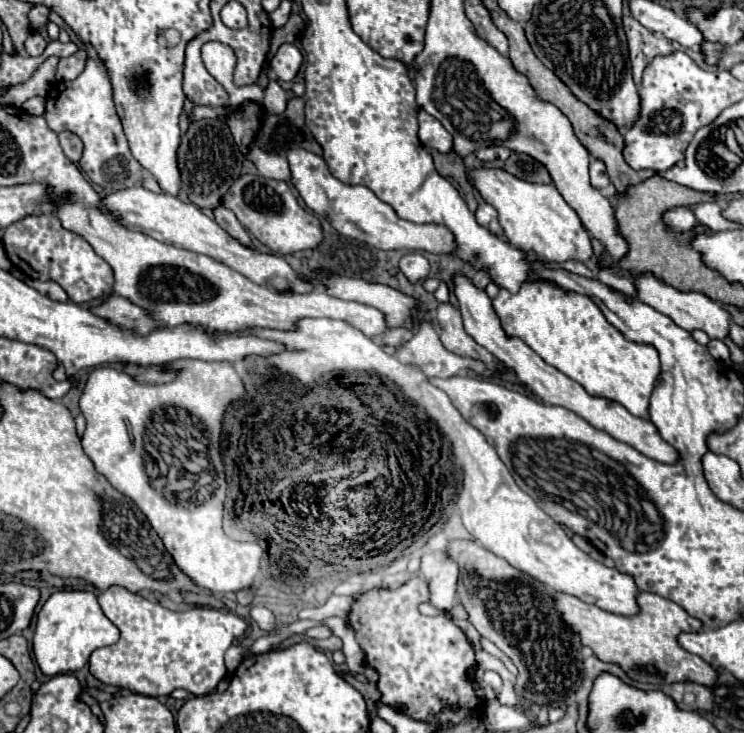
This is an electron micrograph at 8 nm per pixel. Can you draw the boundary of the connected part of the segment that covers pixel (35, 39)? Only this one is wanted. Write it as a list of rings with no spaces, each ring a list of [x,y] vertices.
[[[34,31],[34,33],[28,37],[28,41],[26,41],[26,53],[32,55],[32,57],[36,57],[36,55],[42,55],[44,49],[46,49],[44,37],[42,37],[38,31]]]

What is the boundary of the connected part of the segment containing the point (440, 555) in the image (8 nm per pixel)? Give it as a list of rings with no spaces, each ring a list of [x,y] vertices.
[[[444,551],[422,555],[420,575],[430,587],[430,605],[442,611],[450,611],[456,603],[458,569],[454,561],[444,557]]]

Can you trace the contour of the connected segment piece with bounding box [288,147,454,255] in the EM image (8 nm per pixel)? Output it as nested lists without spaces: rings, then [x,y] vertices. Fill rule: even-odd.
[[[288,149],[288,165],[292,173],[292,185],[304,199],[306,207],[316,215],[322,215],[330,221],[330,225],[346,237],[364,241],[368,245],[376,245],[376,249],[402,249],[402,251],[430,251],[448,255],[454,249],[452,233],[442,225],[418,225],[404,221],[396,215],[396,211],[380,201],[368,187],[364,185],[344,185],[330,171],[322,157],[306,151],[306,149]]]

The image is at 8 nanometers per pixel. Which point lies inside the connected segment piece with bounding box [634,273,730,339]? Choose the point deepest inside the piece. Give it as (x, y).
(691, 311)

